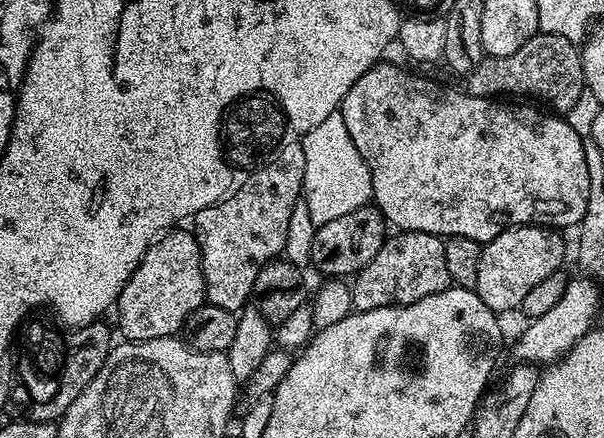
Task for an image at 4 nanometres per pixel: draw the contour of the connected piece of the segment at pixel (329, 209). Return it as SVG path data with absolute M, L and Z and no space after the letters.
M340 113L326 116L318 128L310 128L302 145L306 160L302 206L308 209L313 227L330 224L330 220L338 220L338 216L346 216L346 212L354 212L354 208L362 208L373 201L370 168L354 146L346 130L346 120Z

